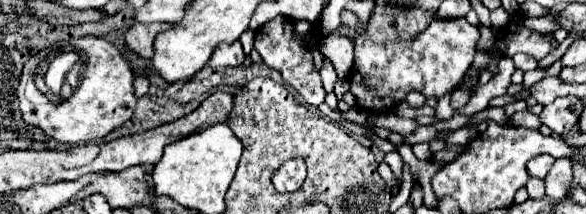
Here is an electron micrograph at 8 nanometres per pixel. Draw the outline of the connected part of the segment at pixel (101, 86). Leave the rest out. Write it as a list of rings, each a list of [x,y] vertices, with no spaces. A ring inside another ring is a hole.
[[[80,37],[80,39],[72,39],[68,45],[72,47],[68,51],[44,49],[40,53],[38,67],[34,59],[30,59],[30,63],[26,61],[24,71],[20,75],[20,85],[16,87],[16,95],[20,101],[22,121],[26,125],[34,125],[42,129],[46,137],[58,143],[82,145],[82,143],[92,143],[106,137],[112,129],[120,127],[132,117],[136,107],[136,97],[132,93],[134,75],[130,65],[122,59],[120,51],[106,39]],[[62,53],[76,55],[76,63],[70,67],[70,71],[78,67],[76,83],[62,83],[60,89],[54,89],[54,91],[50,87],[42,87],[42,79],[46,77],[50,63]]]

